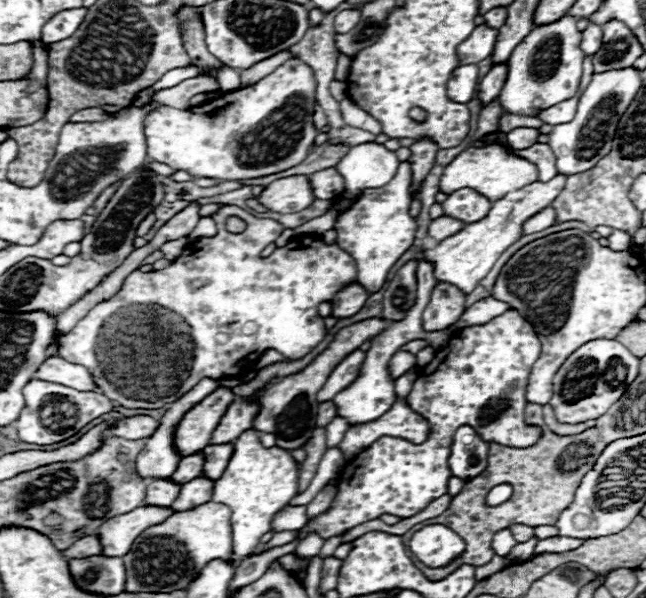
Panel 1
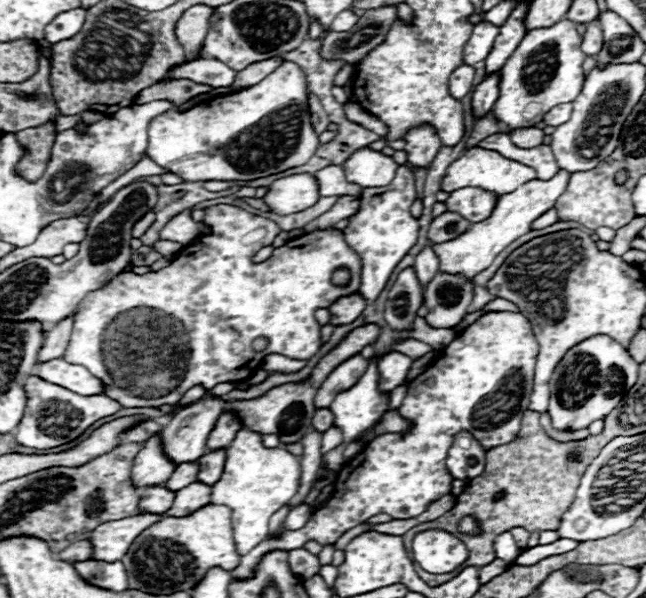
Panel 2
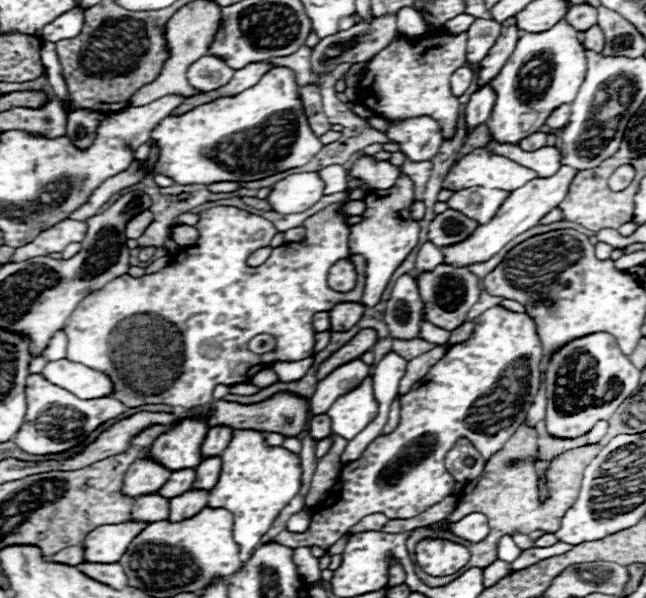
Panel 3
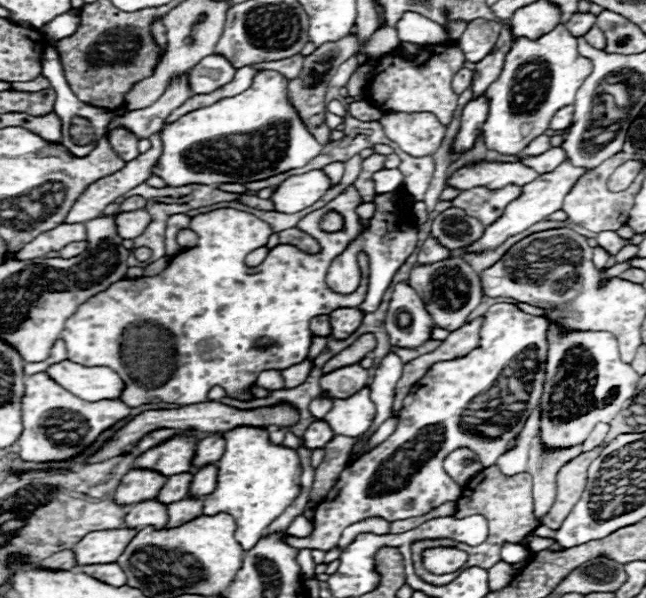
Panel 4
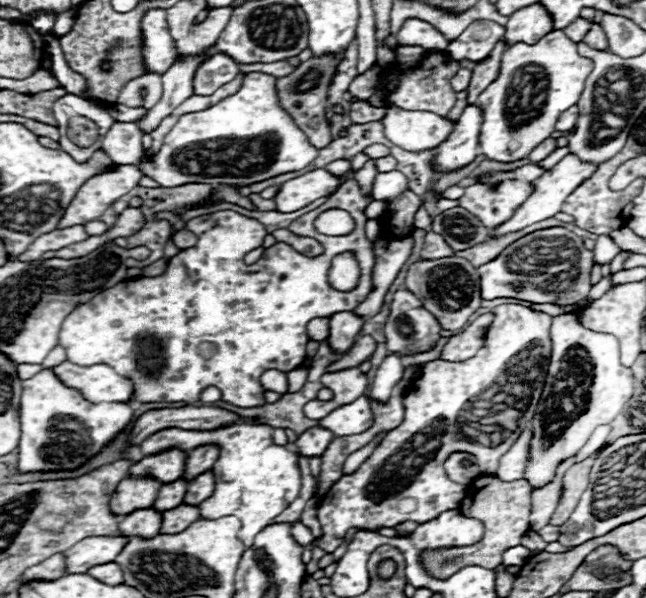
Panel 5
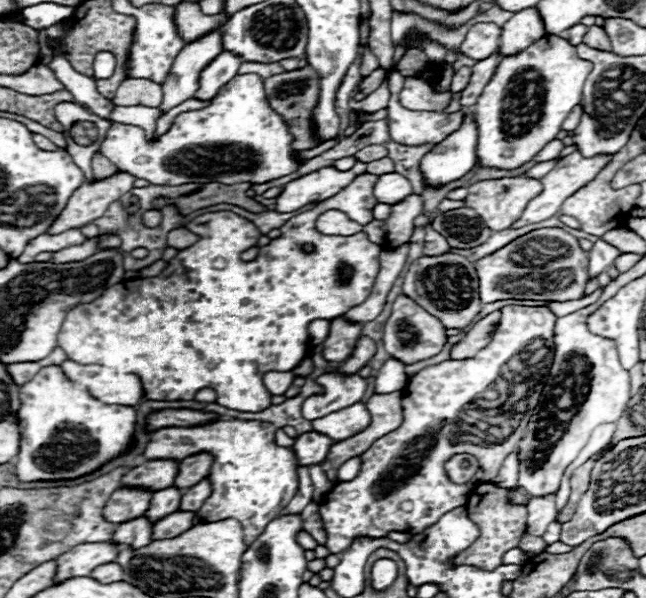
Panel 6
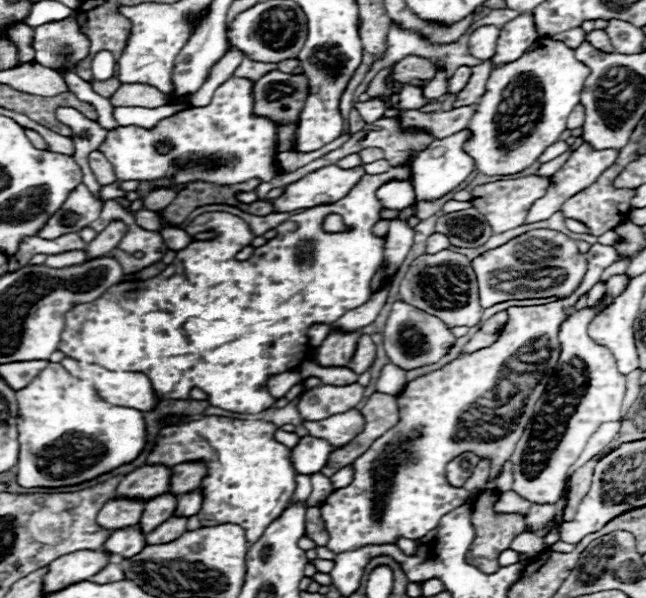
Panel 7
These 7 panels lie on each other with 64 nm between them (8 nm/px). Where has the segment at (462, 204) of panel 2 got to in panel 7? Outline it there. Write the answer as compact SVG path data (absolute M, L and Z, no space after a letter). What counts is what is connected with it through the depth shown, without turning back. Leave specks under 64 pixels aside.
M526 176L526 178L516 178L516 180L498 180L498 182L488 182L480 184L472 190L472 206L482 212L486 222L494 232L506 232L512 230L520 224L524 224L528 208L544 196L548 188L548 178L542 176Z

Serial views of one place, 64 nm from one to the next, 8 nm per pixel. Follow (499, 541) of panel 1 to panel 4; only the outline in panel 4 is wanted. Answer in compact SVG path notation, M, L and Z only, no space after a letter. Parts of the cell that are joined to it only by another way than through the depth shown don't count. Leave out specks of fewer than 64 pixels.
M506 542L500 550L500 560L508 562L508 564L522 562L522 560L526 560L526 556L528 556L528 548L524 548L520 544L512 544L512 542Z

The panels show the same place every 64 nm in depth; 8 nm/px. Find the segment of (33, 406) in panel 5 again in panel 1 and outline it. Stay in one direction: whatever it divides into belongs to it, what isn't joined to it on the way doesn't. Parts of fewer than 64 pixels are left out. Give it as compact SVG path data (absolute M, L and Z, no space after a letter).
M32 378L26 384L24 398L26 398L26 404L16 420L16 428L20 432L18 434L20 440L32 442L32 444L54 444L54 442L66 440L70 436L74 436L80 428L84 428L88 422L92 422L94 418L98 418L114 408L114 402L108 400L104 394L78 392L74 388L66 388L62 384L44 382L44 380L36 380L36 378Z

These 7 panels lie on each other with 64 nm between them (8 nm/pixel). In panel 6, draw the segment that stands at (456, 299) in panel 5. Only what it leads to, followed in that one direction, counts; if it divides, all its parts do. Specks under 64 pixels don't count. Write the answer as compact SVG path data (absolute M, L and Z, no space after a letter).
M442 254L442 256L424 256L414 260L408 266L404 276L402 292L414 298L426 312L436 316L446 330L466 328L472 324L472 318L480 312L480 296L478 296L478 274L472 262L458 254Z

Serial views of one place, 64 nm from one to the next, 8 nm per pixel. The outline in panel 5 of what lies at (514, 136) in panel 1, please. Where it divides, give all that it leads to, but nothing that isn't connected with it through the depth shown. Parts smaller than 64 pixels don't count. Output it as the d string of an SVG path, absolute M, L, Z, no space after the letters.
M546 138L542 144L538 144L538 148L534 148L534 152L530 152L528 160L530 160L530 162L544 160L554 148L556 148L556 140L554 140L554 138Z

